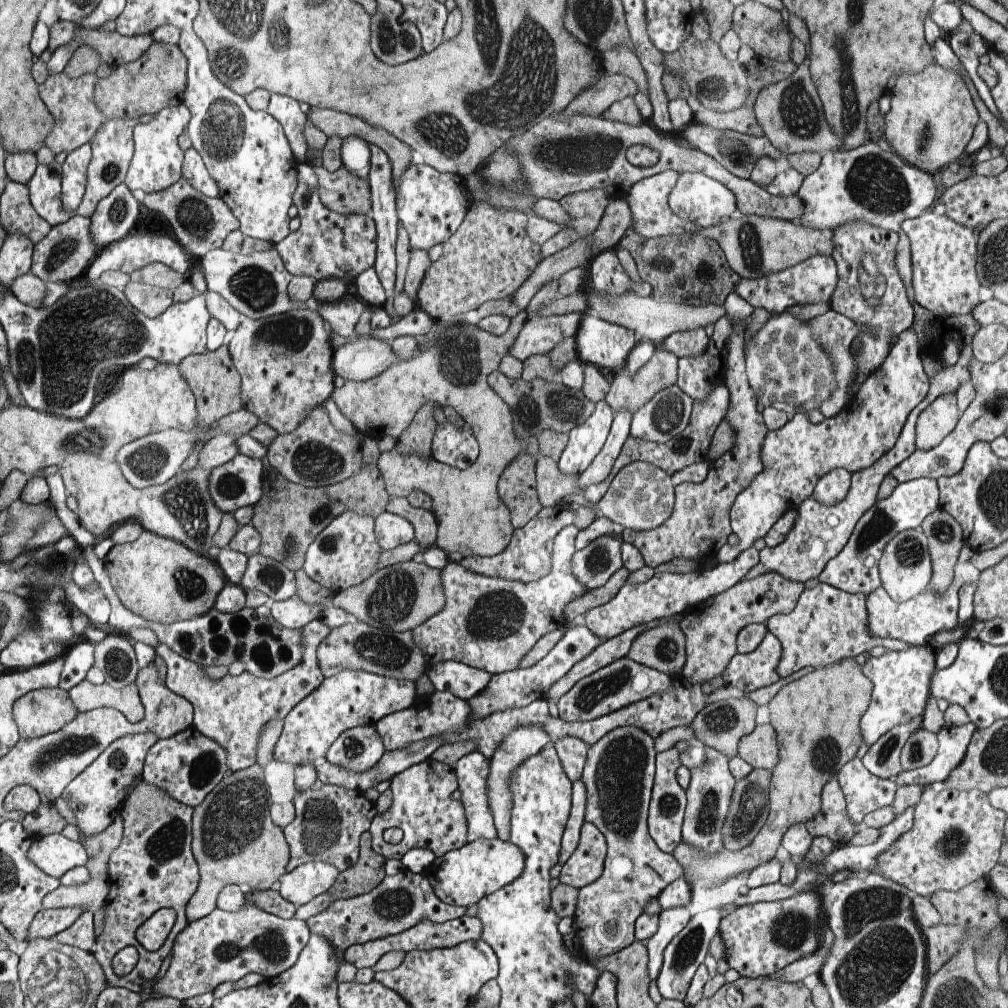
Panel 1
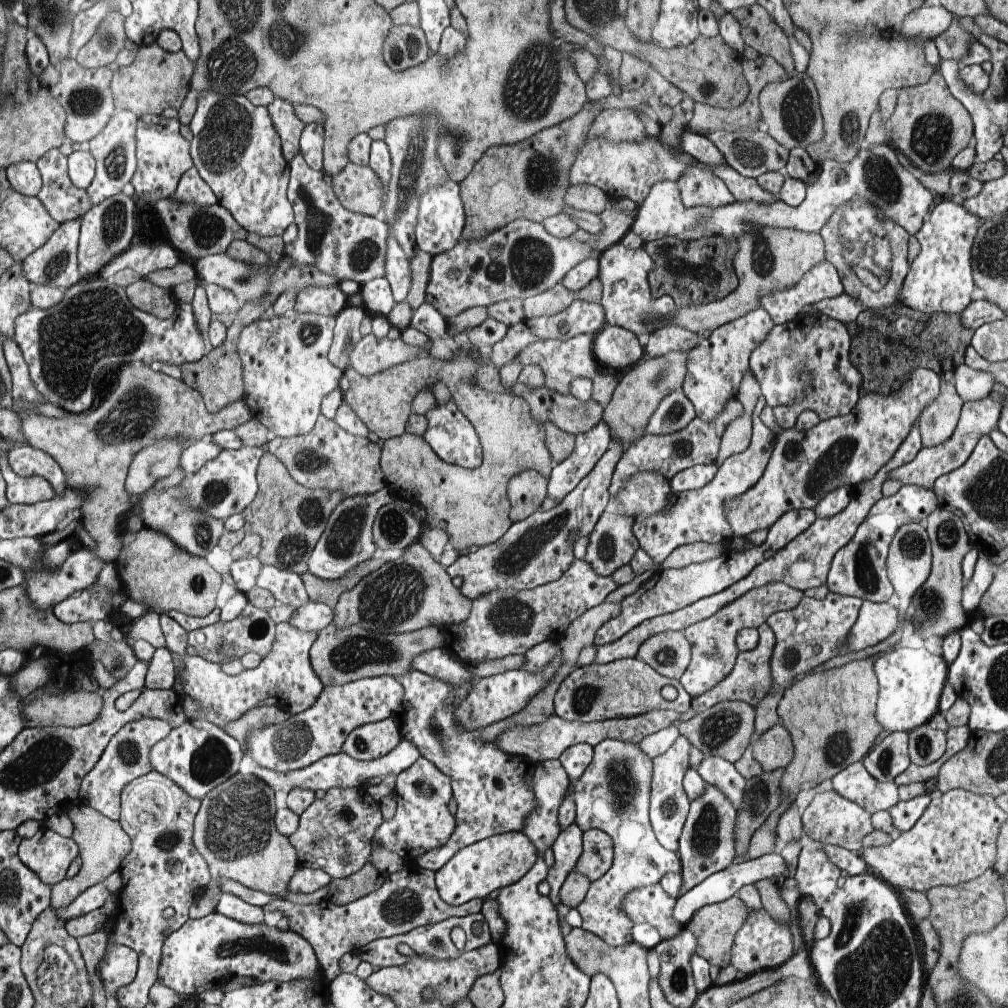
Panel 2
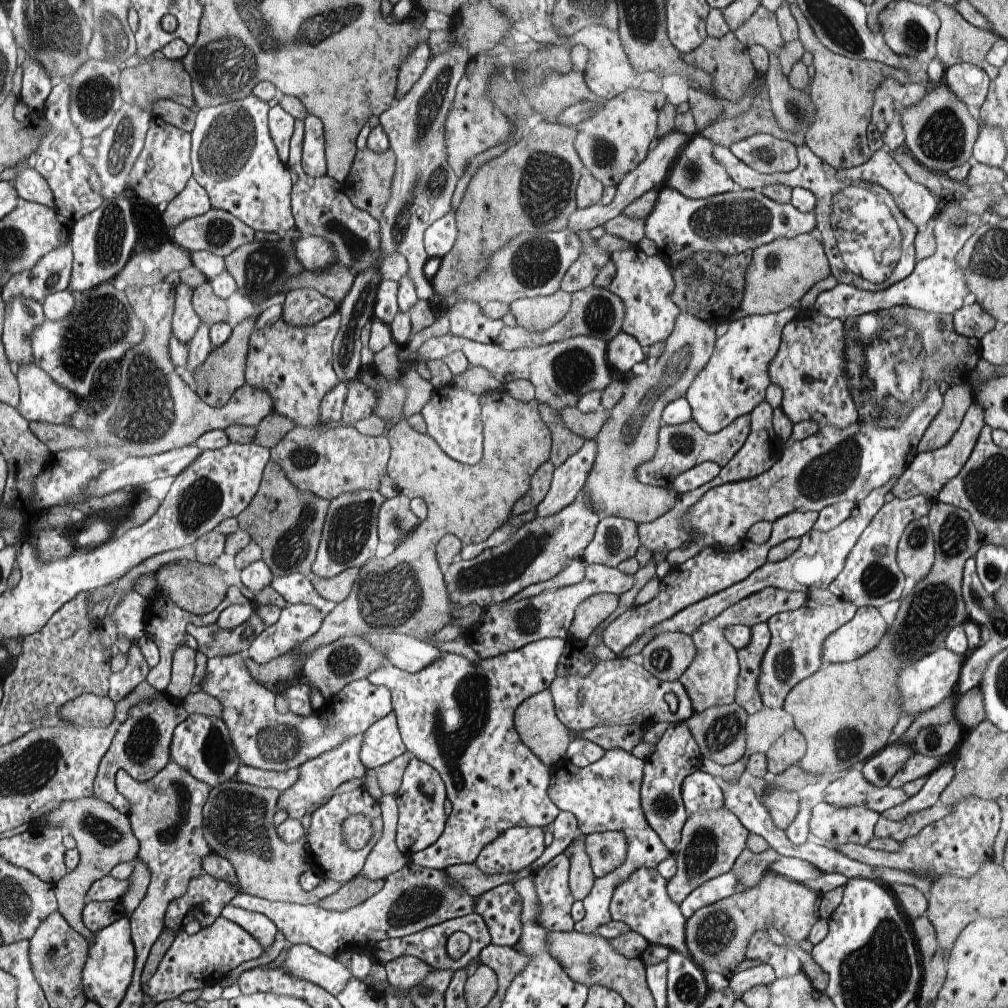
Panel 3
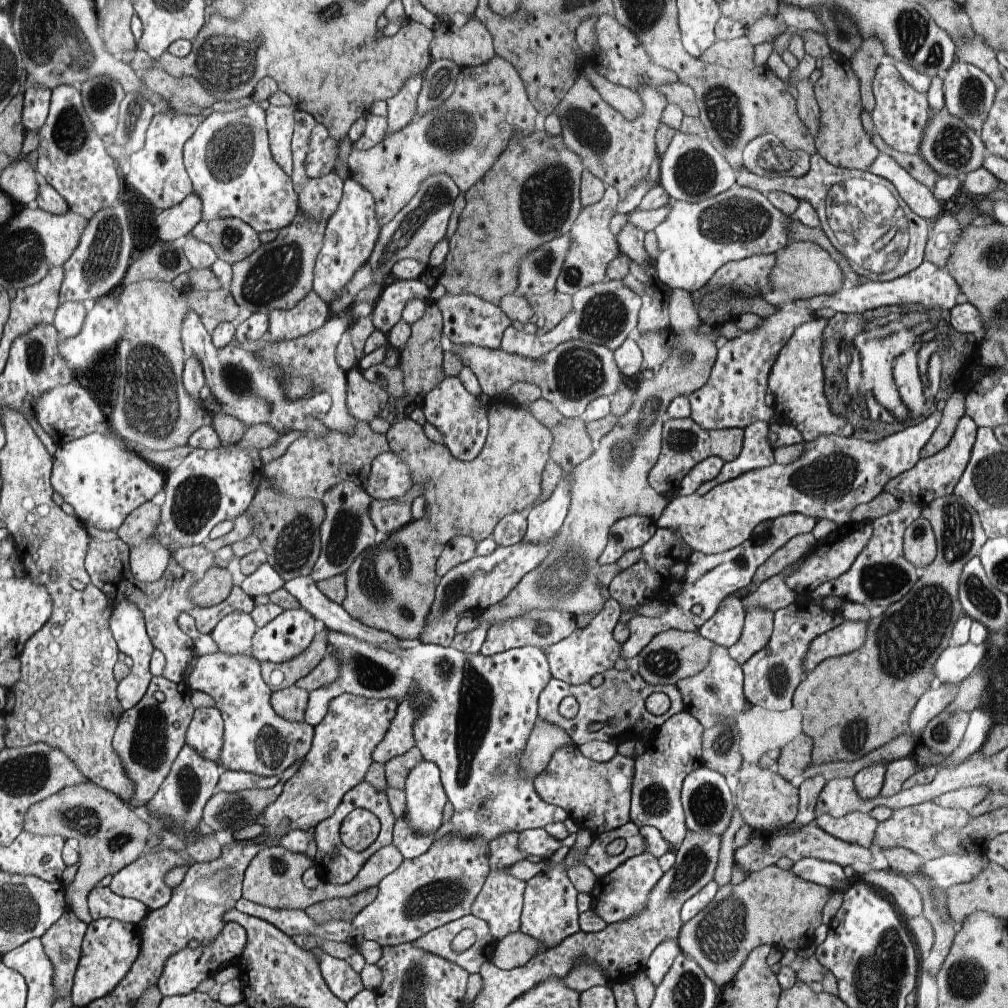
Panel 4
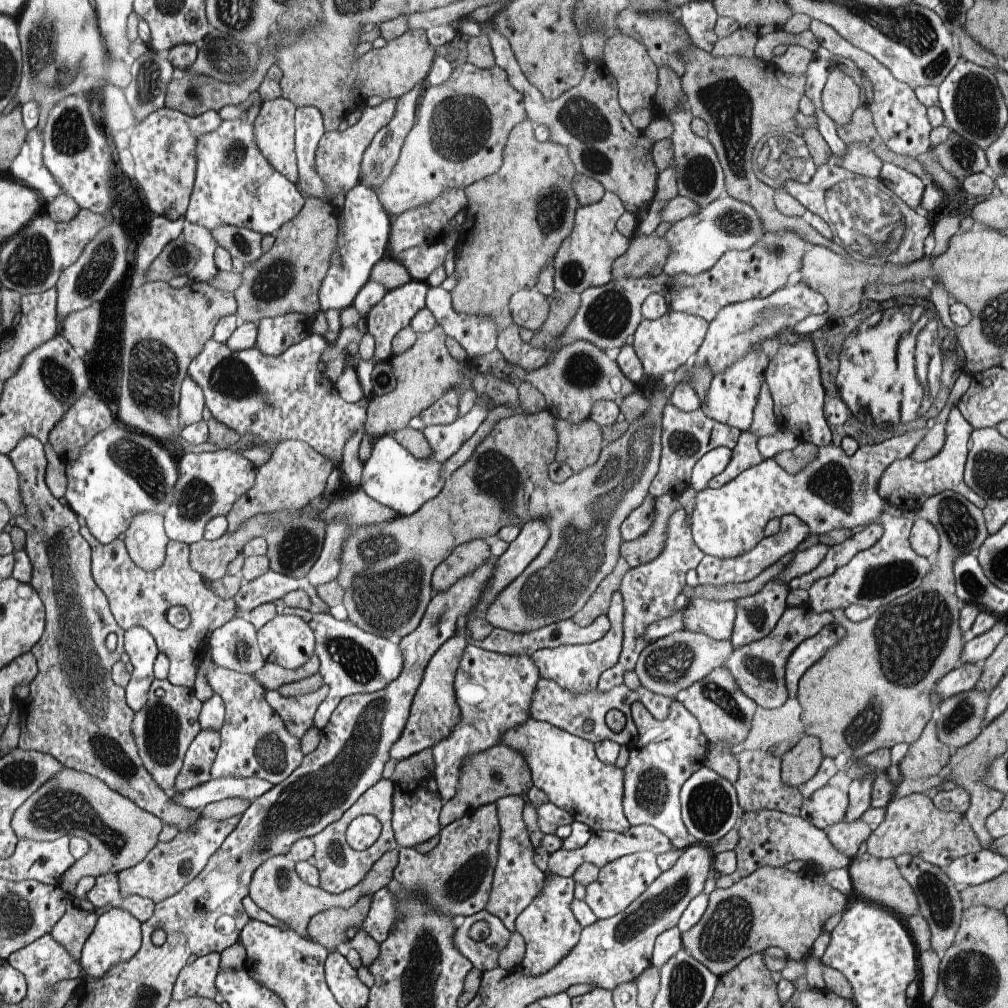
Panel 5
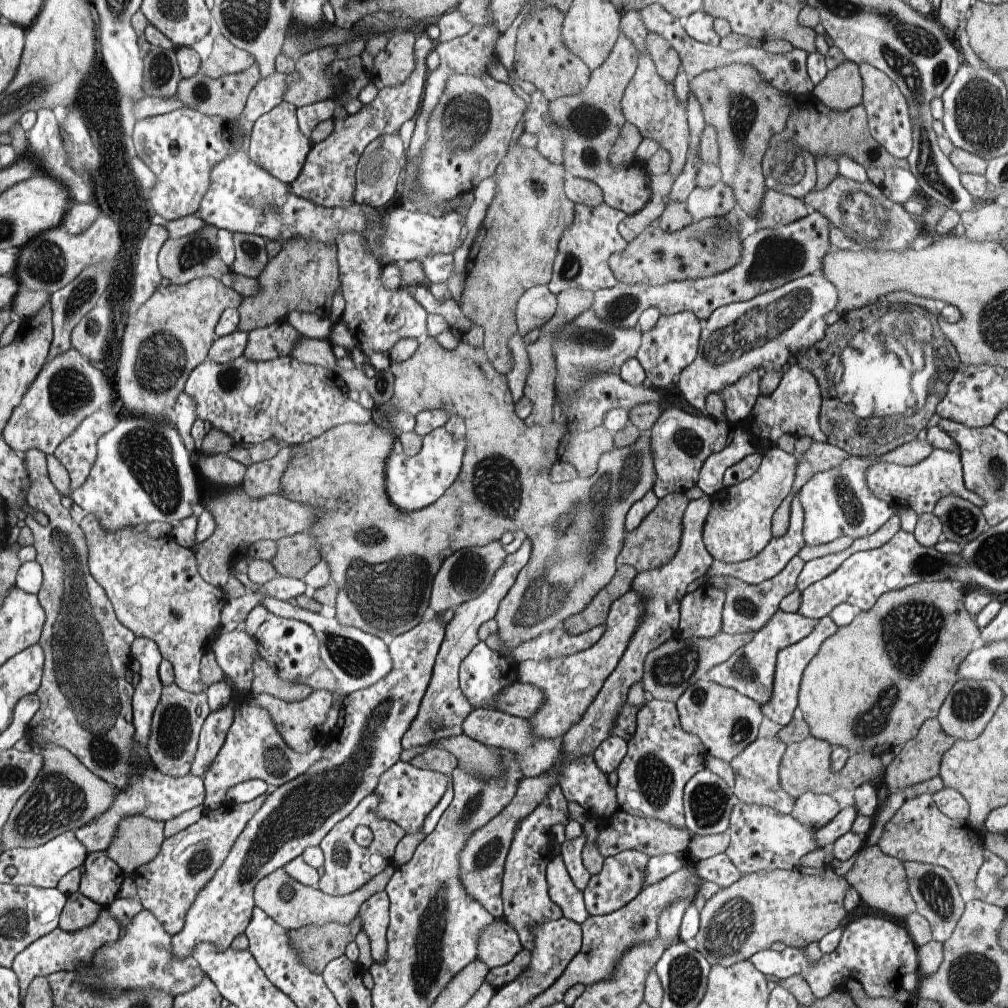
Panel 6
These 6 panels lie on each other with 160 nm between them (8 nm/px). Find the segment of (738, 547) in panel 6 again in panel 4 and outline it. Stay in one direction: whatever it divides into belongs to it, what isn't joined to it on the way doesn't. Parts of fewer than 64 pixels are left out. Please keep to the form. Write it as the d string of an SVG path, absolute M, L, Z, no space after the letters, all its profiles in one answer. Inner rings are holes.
M935 411L923 422L912 427L906 427L878 442L867 442L863 439L841 437L838 435L820 435L809 443L804 443L802 456L792 464L773 465L754 469L740 477L716 485L703 495L676 494L668 500L669 504L662 511L656 521L658 527L678 530L678 534L688 543L693 551L700 551L707 555L715 555L732 550L755 535L755 528L764 521L773 521L782 515L800 513L807 517L814 517L817 521L828 519L838 527L851 521L850 512L858 504L870 502L884 491L884 485L895 476L906 472L921 459L921 450L930 440L931 434L938 428L942 413Z

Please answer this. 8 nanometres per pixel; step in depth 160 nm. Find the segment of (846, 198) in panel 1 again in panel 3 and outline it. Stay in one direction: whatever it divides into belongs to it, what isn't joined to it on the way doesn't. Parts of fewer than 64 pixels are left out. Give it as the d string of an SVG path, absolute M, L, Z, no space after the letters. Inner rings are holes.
M886 148L877 150L873 155L861 165L849 169L840 169L837 171L838 176L844 180L850 181L866 181L875 185L880 185L891 192L898 208L908 217L913 225L922 226L926 224L930 218L936 216L936 205L939 198L931 193L925 186L914 182L906 171L892 158L892 152ZM664 184L659 194L653 212L645 218L645 236L657 244L669 267L678 267L699 252L739 255L779 238L812 233L817 226L814 211L800 212L791 202L778 204L760 190L736 187L705 199L689 199Z

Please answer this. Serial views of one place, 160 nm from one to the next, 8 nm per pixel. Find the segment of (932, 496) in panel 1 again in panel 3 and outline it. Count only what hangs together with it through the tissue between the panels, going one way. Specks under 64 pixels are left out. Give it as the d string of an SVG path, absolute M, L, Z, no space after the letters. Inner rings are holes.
M924 495L906 500L895 498L874 515L866 530L848 555L842 572L828 585L828 590L842 601L854 603L857 608L882 606L898 600L904 590L904 573L897 563L897 548L900 537L910 522L927 516L931 503Z

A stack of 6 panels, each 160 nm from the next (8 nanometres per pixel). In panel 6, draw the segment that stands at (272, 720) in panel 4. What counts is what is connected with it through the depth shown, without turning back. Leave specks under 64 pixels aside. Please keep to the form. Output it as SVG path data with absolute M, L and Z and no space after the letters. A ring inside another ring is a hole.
M234 691L235 717L233 725L230 726L225 744L213 760L213 765L209 766L203 776L205 783L203 805L208 811L224 806L227 790L234 785L260 779L266 782L270 788L275 789L294 780L297 776L304 775L316 761L322 758L324 742L321 739L318 746L310 753L294 752L282 740L266 710L253 703L253 697L251 693L238 695Z

